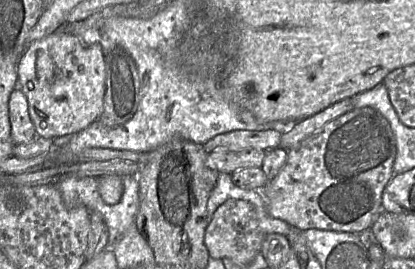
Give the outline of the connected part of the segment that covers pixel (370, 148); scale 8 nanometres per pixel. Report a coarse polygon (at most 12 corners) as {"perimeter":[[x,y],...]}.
{"perimeter":[[353,108],[287,151],[260,190],[304,231],[381,212],[396,141]]}

